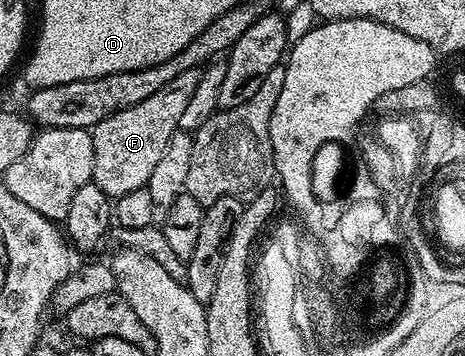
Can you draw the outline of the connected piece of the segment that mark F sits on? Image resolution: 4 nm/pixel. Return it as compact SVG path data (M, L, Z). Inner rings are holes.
M199 70L178 73L178 77L174 77L170 85L162 85L154 97L146 97L146 101L138 101L138 105L130 105L130 109L122 109L122 113L114 113L91 128L94 141L92 182L113 197L147 187L158 161L162 161L162 153L166 153L166 145L170 145L177 133L179 118L186 113L186 105L194 97L200 79Z

